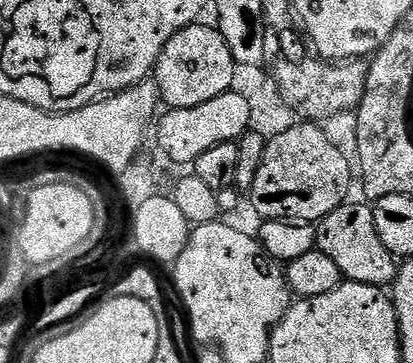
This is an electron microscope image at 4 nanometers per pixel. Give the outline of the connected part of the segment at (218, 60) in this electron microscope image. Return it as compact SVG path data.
M204 22L190 24L188 28L183 28L169 42L165 42L165 50L161 50L161 58L155 63L153 73L153 83L159 88L159 99L168 109L172 108L192 108L201 106L201 102L213 102L221 94L232 91L236 87L235 71L237 65L225 38L219 33L218 27L211 28Z

